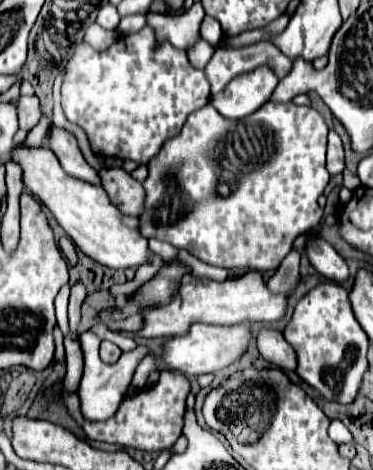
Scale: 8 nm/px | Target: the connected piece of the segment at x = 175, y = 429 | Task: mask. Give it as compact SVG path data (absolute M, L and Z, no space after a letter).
M163 371L159 377L159 383L155 387L139 391L133 399L123 399L123 403L121 403L121 407L113 419L107 419L103 423L83 421L83 417L79 413L77 393L73 397L67 397L67 411L83 427L87 437L93 441L117 443L125 449L133 447L133 449L141 449L141 451L163 451L163 449L173 447L173 443L181 437L187 393L189 393L187 377L183 377L181 373Z

